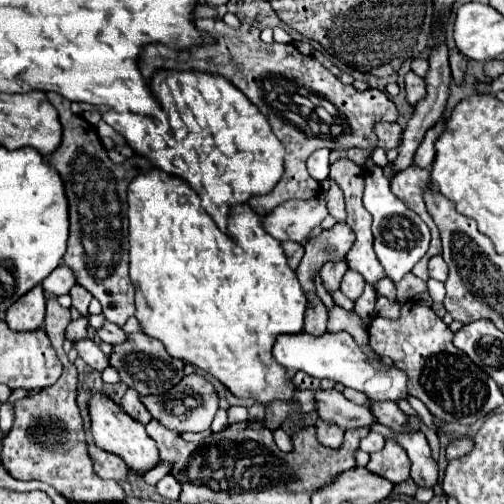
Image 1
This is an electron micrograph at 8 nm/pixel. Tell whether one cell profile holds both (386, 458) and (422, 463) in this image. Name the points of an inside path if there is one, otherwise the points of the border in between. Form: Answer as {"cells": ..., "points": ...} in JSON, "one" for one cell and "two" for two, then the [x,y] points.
{"cells":"two","points":[[386,439],[389,438],[395,440],[407,452],[407,455],[411,460],[410,477]]}

